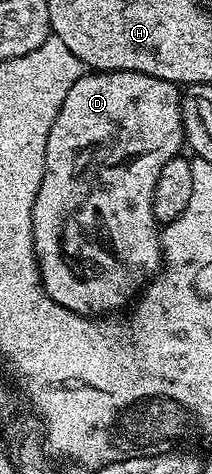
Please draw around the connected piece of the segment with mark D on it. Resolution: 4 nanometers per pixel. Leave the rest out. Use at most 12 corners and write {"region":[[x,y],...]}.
{"region":[[82,75],[48,134],[51,301],[128,308],[163,266],[178,84]]}

